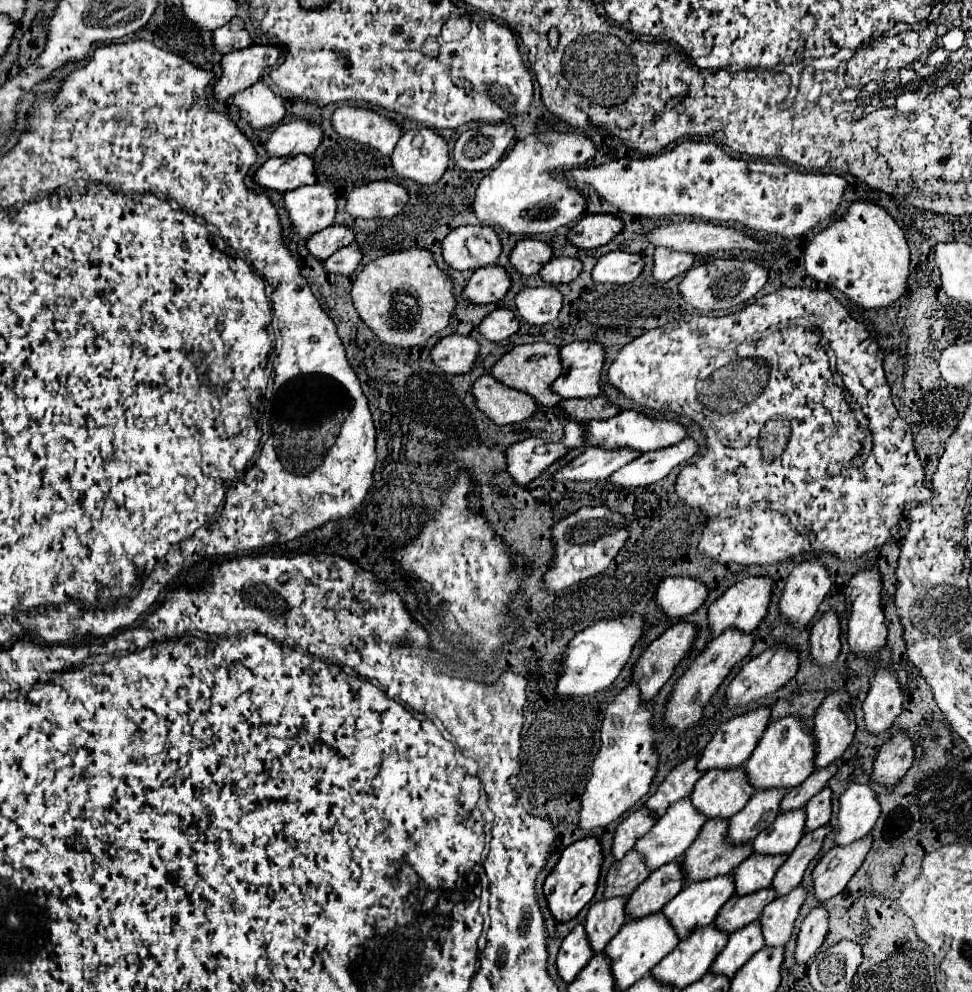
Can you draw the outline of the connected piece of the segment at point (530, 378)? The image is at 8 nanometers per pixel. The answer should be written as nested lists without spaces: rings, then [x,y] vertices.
[[[539,341],[539,343],[531,343],[531,345],[517,345],[515,349],[511,349],[507,355],[501,357],[501,361],[497,361],[497,365],[493,367],[493,377],[497,377],[497,381],[519,389],[519,391],[527,391],[529,395],[533,395],[537,399],[537,403],[545,405],[545,407],[555,407],[561,397],[557,393],[551,391],[551,383],[553,379],[557,379],[557,375],[561,375],[563,367],[561,367],[561,357],[559,357],[559,347]]]

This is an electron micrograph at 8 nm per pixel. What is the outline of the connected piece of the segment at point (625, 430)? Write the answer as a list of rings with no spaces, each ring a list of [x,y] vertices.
[[[637,409],[623,411],[617,417],[603,419],[603,421],[589,421],[587,423],[587,439],[591,445],[601,445],[605,449],[619,449],[619,447],[631,447],[635,451],[655,451],[661,447],[671,447],[683,439],[689,437],[689,431],[679,421],[667,421],[667,419],[651,419],[643,415]]]

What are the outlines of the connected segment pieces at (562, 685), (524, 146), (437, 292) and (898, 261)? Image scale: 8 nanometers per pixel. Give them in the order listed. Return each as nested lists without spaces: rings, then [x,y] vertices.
[[[643,615],[603,619],[583,629],[581,633],[577,633],[567,645],[563,673],[559,675],[559,683],[557,683],[557,693],[559,695],[591,695],[611,687],[611,683],[619,677],[621,669],[625,667],[635,643],[641,639],[643,623],[645,623]]]
[[[545,131],[529,135],[513,145],[499,165],[481,179],[473,203],[481,225],[497,227],[507,233],[537,235],[571,225],[587,209],[587,197],[565,179],[553,177],[553,171],[571,171],[589,165],[595,159],[595,143],[581,131]]]
[[[415,247],[383,255],[365,265],[355,277],[351,297],[363,323],[367,323],[383,343],[415,347],[451,323],[457,307],[453,287],[449,275],[437,267],[431,251]]]
[[[853,201],[845,215],[817,233],[805,247],[807,273],[843,291],[865,309],[893,305],[905,291],[909,277],[909,247],[895,219],[871,201]]]

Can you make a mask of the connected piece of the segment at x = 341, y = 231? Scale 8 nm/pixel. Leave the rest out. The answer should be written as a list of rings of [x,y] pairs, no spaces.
[[[331,225],[315,233],[313,237],[309,237],[307,249],[311,251],[313,257],[325,261],[341,247],[347,247],[349,243],[353,243],[353,239],[355,239],[355,231],[349,225]]]

